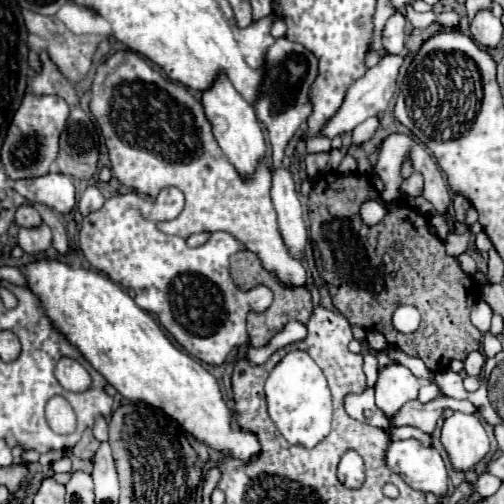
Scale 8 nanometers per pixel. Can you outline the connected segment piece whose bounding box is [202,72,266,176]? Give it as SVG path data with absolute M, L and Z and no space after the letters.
M218 72L212 86L208 90L202 90L202 106L204 106L206 118L212 124L214 138L222 148L222 152L228 156L228 160L236 166L236 170L242 176L252 172L258 166L258 162L264 160L264 150L266 150L264 134L254 116L252 104L242 98L242 94L232 86L232 82L224 72Z

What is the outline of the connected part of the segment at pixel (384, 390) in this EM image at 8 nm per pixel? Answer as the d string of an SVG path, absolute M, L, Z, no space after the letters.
M388 364L378 372L376 380L376 404L386 414L392 416L400 406L418 396L420 380L400 364Z

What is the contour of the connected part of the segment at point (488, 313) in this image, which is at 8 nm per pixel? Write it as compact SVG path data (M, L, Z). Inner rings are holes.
M478 300L472 308L472 324L480 332L488 332L490 330L490 320L492 320L492 308L484 300Z

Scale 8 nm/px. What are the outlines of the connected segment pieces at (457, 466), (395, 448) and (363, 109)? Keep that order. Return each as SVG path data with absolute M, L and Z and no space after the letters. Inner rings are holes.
M454 412L444 420L440 442L450 456L454 470L474 470L480 460L490 452L490 440L482 422L472 414Z
M414 438L390 442L386 464L412 488L424 494L432 492L436 496L446 496L448 492L446 466L440 452L432 444L424 446Z
M388 54L388 56L384 56L384 58L380 60L378 66L368 68L366 74L364 74L360 80L356 80L356 82L348 88L342 108L340 108L338 114L324 126L322 134L328 136L328 138L334 138L334 136L338 136L338 134L352 132L352 130L354 130L360 122L364 122L366 118L378 116L380 112L384 112L386 106L388 106L388 102L392 100L394 90L396 90L396 76L398 76L398 68L400 68L402 60L404 60L402 56L390 56L390 54Z

